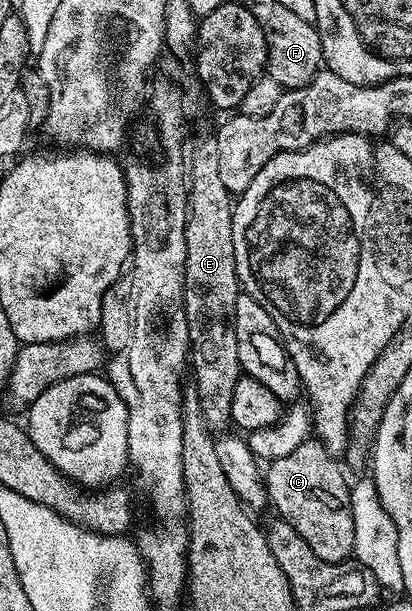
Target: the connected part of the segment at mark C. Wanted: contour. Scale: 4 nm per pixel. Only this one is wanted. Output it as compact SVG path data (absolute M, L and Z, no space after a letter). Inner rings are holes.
M310 436L295 452L280 460L268 463L264 471L268 505L274 506L276 517L282 518L307 544L319 560L342 562L353 554L355 520L353 519L353 494L342 463L316 437Z

